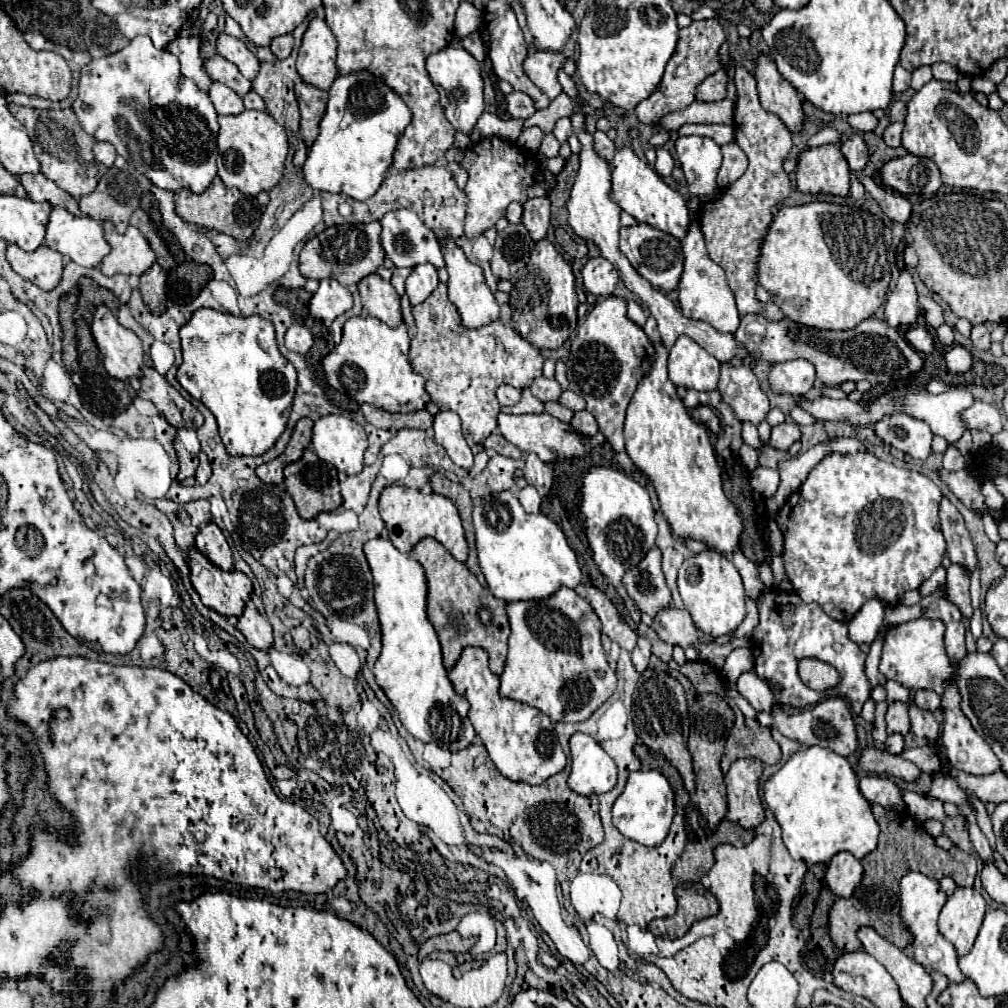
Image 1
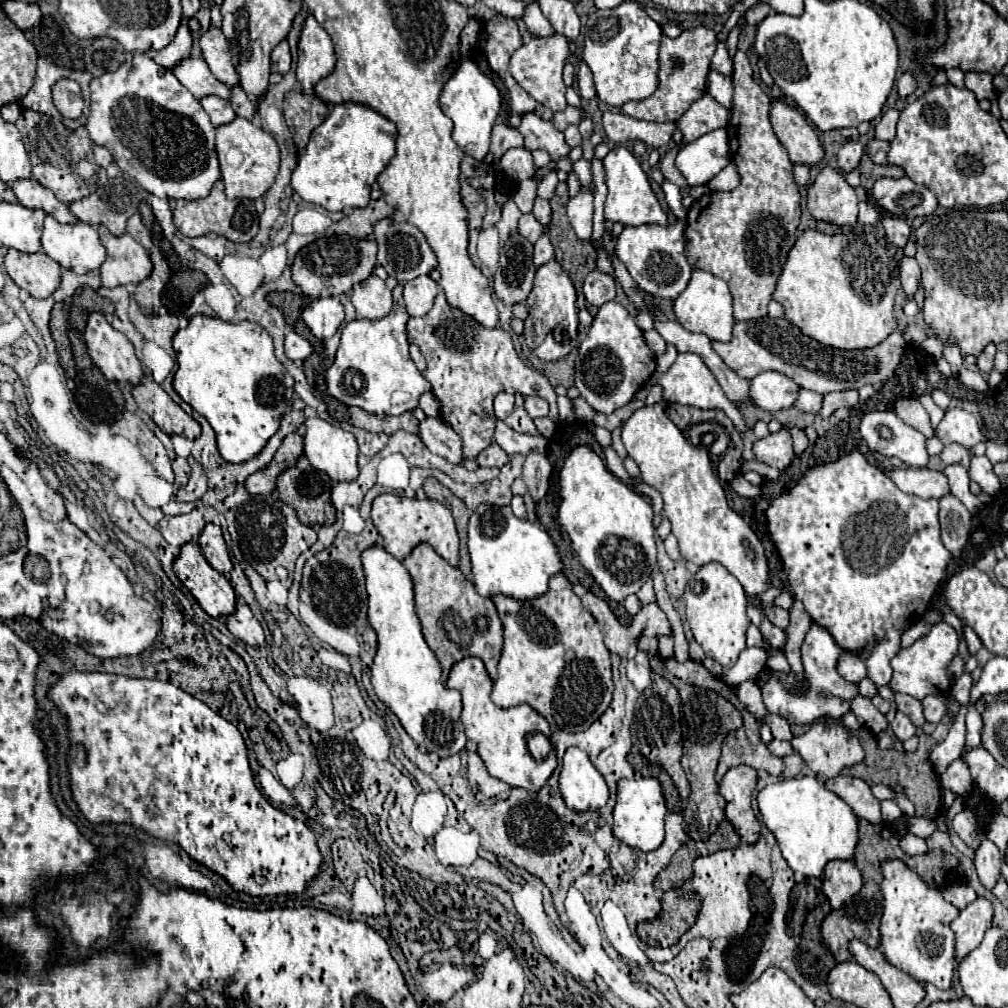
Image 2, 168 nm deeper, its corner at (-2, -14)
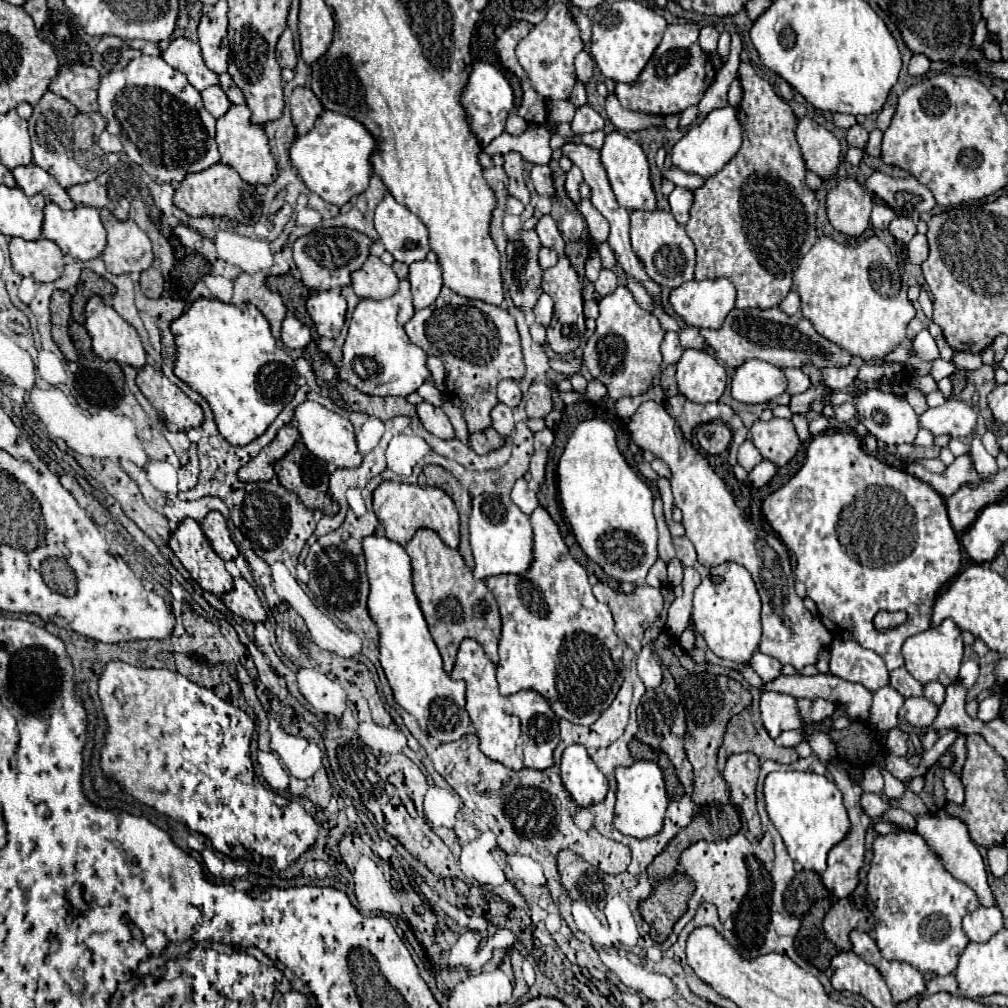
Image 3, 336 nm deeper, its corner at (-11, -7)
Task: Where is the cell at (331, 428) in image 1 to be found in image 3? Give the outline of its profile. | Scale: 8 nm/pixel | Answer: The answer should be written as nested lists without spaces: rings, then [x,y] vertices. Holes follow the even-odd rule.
[[[302,402],[294,414],[298,422],[298,430],[306,448],[324,462],[334,464],[336,468],[358,468],[362,464],[362,454],[358,452],[354,426],[348,418],[320,406],[318,402]]]

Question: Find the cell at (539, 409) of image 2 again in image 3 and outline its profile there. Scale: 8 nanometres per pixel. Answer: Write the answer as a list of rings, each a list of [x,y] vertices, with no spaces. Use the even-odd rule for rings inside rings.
[[[534,382],[528,390],[526,414],[528,418],[546,418],[552,412],[550,388],[544,382]]]

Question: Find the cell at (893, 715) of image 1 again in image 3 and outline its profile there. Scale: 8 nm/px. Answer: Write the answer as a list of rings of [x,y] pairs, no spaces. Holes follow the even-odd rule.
[[[908,698],[904,702],[904,708],[902,708],[902,718],[918,728],[918,730],[924,730],[928,726],[932,726],[934,718],[938,716],[938,706],[928,702],[926,698]]]

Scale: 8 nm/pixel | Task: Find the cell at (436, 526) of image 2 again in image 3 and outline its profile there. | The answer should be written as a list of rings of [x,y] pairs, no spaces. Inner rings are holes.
[[[382,482],[374,490],[374,512],[380,520],[380,524],[386,530],[386,536],[402,546],[406,546],[418,528],[430,528],[434,530],[446,546],[452,550],[460,544],[460,520],[456,506],[452,504],[452,498],[440,490],[440,488],[420,488],[418,484],[398,484],[398,482]]]

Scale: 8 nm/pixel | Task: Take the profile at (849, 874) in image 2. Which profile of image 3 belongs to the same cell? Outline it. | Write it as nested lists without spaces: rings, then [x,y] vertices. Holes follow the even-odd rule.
[[[828,762],[828,772],[832,774],[832,780],[836,782],[836,786],[842,790],[842,796],[844,796],[844,804],[848,808],[848,816],[852,820],[852,832],[840,842],[836,844],[836,848],[832,848],[832,852],[828,854],[828,868],[826,872],[822,874],[822,882],[824,886],[838,898],[846,898],[850,896],[856,886],[858,886],[858,874],[864,866],[864,836],[866,836],[866,830],[870,826],[870,816],[862,810],[860,806],[860,796],[862,796],[862,788],[850,780],[848,776],[848,770],[840,764],[840,762]]]

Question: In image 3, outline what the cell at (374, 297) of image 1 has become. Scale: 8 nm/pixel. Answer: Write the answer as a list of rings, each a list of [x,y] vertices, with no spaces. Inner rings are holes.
[[[370,256],[364,262],[364,268],[352,272],[352,288],[358,298],[384,300],[398,292],[398,278],[380,258]]]

